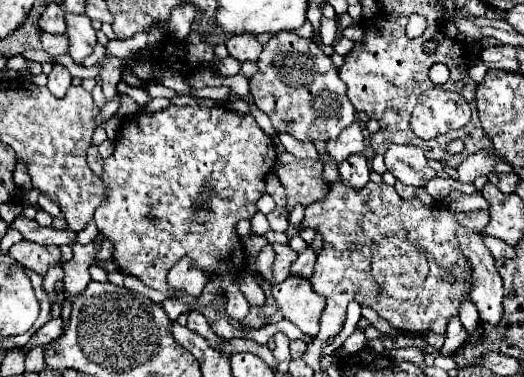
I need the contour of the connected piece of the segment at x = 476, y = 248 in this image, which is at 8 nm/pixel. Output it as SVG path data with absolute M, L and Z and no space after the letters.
M460 226L456 238L460 242L462 254L468 258L472 266L474 286L470 290L470 298L478 308L480 320L498 324L502 318L504 286L494 266L494 258L484 244L484 236L474 234L474 230L466 230L466 226Z

